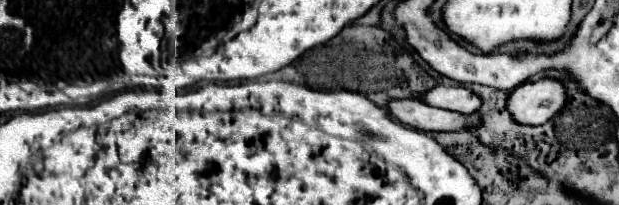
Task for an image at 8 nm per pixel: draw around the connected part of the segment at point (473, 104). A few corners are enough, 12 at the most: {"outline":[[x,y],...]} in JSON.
{"outline":[[435,86],[423,102],[455,112],[477,112],[481,98],[463,86]]}

